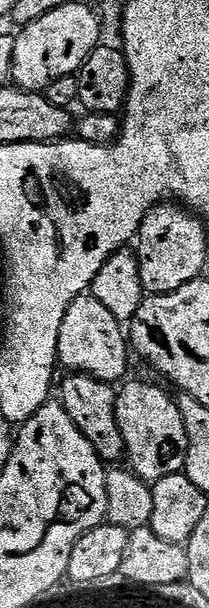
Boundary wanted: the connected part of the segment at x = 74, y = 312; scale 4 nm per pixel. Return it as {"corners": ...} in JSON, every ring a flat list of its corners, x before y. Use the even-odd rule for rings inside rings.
{"corners":[[85,293,66,309,66,317,62,317,62,329,58,333,59,366,65,367,65,372,92,375,103,383,115,384,116,379,123,380,128,371,128,355,130,343,126,338,126,331,116,320,114,313,102,305,102,301,95,299,91,293]]}

